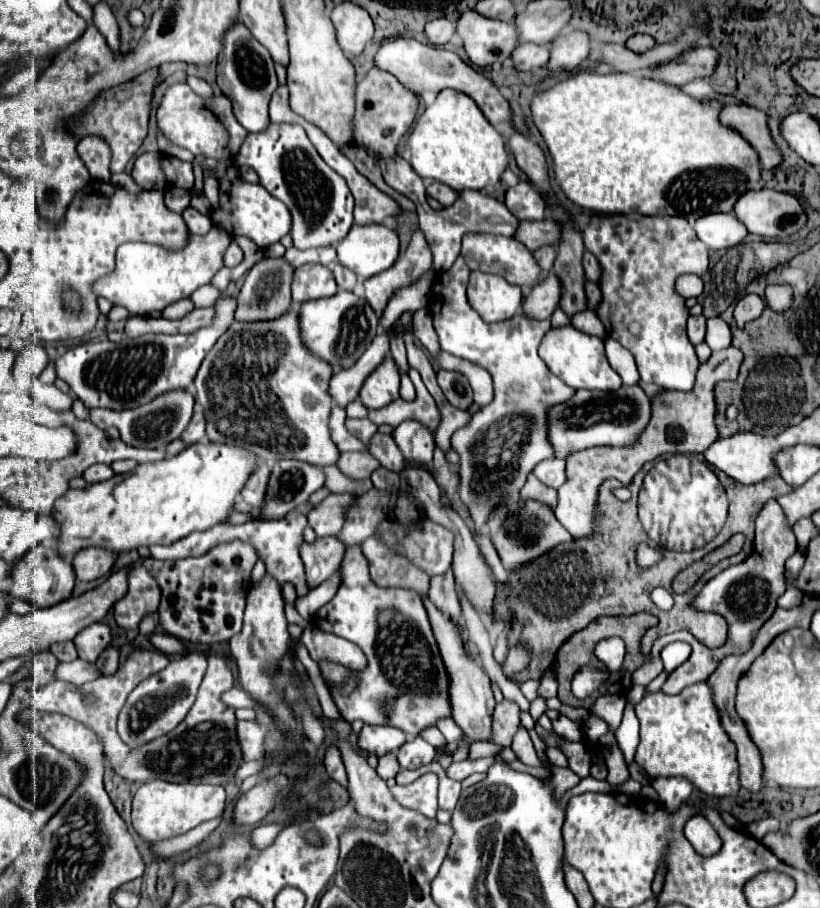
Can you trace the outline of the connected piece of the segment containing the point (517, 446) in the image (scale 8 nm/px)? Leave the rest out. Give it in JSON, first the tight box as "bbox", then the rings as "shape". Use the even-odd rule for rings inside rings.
{"bbox":[429,257,575,531],"shape":[[[457,257],[449,271],[437,275],[429,311],[433,315],[433,327],[439,335],[441,349],[485,367],[493,377],[493,401],[481,407],[481,411],[473,415],[471,423],[463,427],[463,431],[453,435],[453,449],[461,457],[459,495],[471,511],[477,531],[483,531],[487,515],[491,515],[491,507],[495,507],[503,495],[515,491],[539,461],[553,457],[551,447],[547,447],[547,435],[543,435],[543,411],[547,411],[551,403],[569,399],[575,389],[567,387],[559,377],[551,375],[547,365],[537,355],[541,339],[551,329],[549,321],[531,319],[519,313],[503,323],[485,323],[469,305],[469,275],[469,267],[461,257]],[[505,451],[515,455],[511,463],[499,461],[501,453]],[[507,467],[511,469],[509,473],[503,471]]]}

